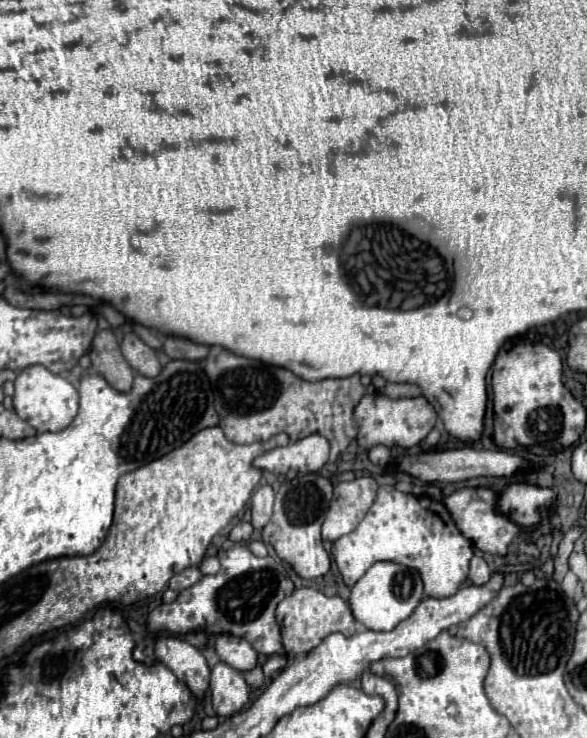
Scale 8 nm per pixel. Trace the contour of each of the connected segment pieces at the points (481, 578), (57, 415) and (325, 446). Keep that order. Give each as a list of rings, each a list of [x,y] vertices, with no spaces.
[[[474,556],[472,558],[472,562],[470,562],[470,580],[474,582],[474,584],[484,584],[488,578],[490,578],[490,568],[488,568],[488,564],[480,558],[480,556]]]
[[[36,364],[22,370],[14,380],[14,388],[14,410],[22,420],[34,426],[36,432],[58,432],[66,428],[78,412],[78,390],[68,380],[58,374],[52,374],[44,366]]]
[[[310,434],[288,446],[274,448],[254,460],[258,468],[270,470],[274,474],[286,474],[288,470],[298,472],[318,472],[328,462],[330,444],[320,434]]]

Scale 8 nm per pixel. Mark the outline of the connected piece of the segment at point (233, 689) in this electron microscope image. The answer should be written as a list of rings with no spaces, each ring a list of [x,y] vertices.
[[[218,662],[212,668],[210,692],[212,692],[212,706],[216,714],[222,718],[234,716],[248,702],[248,686],[242,674],[224,662]]]

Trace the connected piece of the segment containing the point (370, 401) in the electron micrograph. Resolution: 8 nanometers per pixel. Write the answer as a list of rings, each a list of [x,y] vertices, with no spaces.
[[[366,394],[360,400],[360,404],[354,408],[354,418],[360,426],[356,442],[364,450],[370,450],[380,444],[388,446],[388,448],[392,448],[392,446],[412,448],[412,446],[420,444],[436,424],[436,412],[428,404],[428,400],[424,400],[424,396],[392,400],[384,394]]]

